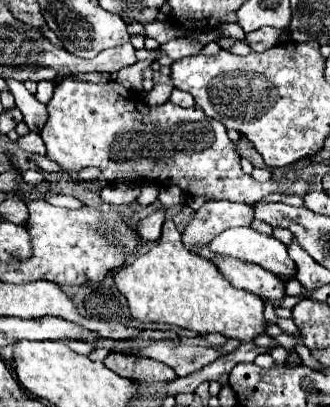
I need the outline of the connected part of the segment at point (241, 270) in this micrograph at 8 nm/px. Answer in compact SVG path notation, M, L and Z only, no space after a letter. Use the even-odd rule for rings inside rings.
M214 255L210 259L218 271L238 289L246 289L262 299L270 299L276 307L280 307L284 293L284 281L272 275L270 271L262 269L260 265L238 261L238 257L226 257L226 255Z

